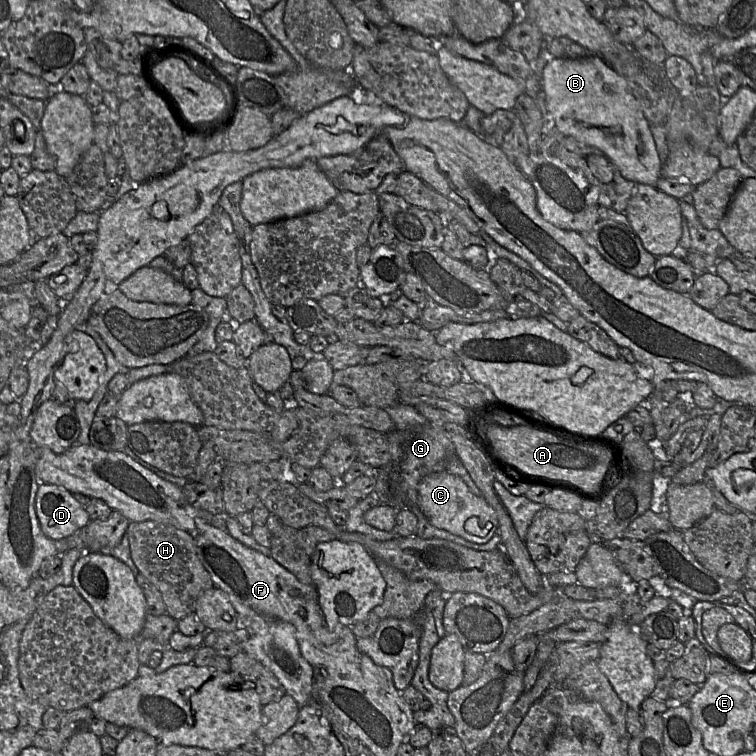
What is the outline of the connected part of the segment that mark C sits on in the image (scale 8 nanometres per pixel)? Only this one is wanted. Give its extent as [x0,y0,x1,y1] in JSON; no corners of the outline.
[416,470,499,544]

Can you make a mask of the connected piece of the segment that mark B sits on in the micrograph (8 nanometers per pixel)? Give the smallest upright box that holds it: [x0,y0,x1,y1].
[541,54,663,186]

